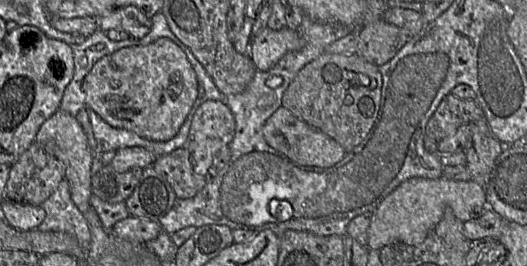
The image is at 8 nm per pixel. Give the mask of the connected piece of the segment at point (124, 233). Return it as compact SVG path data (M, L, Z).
M131 215L117 222L110 231L118 238L135 243L154 240L162 232L164 231L158 221Z

